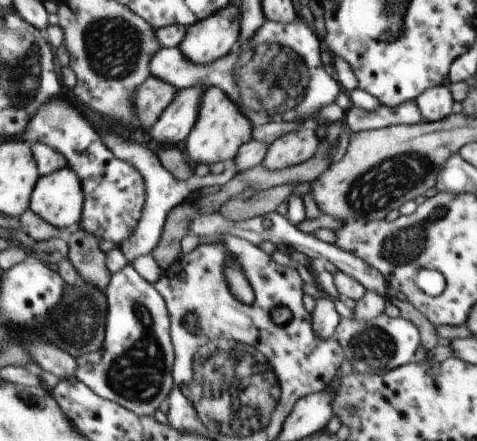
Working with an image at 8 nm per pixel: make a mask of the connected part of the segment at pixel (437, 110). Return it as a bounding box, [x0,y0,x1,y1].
[413,86,451,122]

